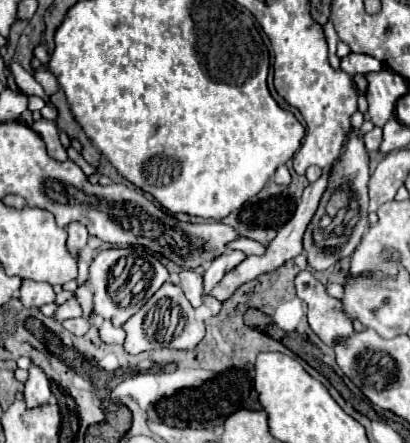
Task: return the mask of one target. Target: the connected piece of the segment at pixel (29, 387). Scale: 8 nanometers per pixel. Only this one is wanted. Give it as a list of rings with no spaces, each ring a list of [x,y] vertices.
[[[31,362],[29,378],[25,382],[23,394],[27,394],[27,406],[39,406],[39,402],[51,402],[51,382],[47,374]]]

